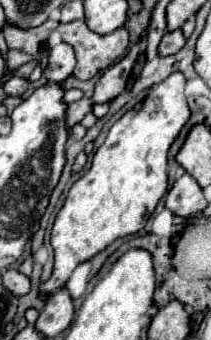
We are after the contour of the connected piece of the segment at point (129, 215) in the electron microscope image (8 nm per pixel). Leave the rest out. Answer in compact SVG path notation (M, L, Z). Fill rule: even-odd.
M173 73L109 129L105 143L93 155L91 169L73 183L55 217L51 229L55 265L49 281L41 285L41 295L61 289L79 263L107 249L115 239L139 233L145 227L167 191L167 151L191 115L183 93L185 81L183 73Z

